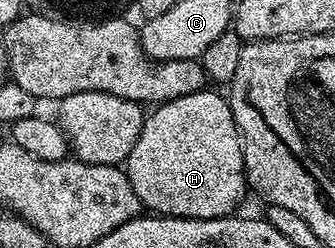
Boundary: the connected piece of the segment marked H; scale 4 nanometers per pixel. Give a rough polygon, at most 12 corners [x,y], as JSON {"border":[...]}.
{"border":[[230,102],[147,116],[124,168],[147,210],[229,217],[248,193]]}

